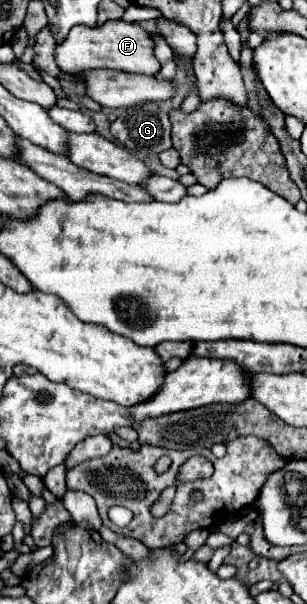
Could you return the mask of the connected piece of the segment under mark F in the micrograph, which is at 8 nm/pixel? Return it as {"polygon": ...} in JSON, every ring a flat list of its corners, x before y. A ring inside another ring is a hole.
{"polygon":[[109,20,95,28,87,28,83,24,71,28,67,38,55,46,55,62,67,74,77,74,91,68,113,68,151,76,161,68,157,58,153,56,153,42,149,32,139,24,125,20]]}

